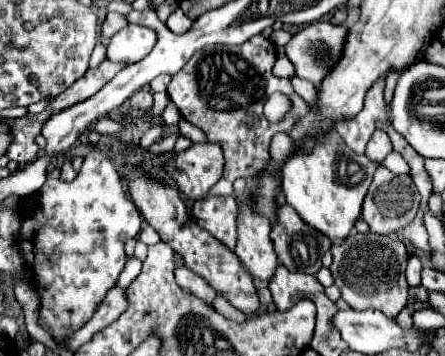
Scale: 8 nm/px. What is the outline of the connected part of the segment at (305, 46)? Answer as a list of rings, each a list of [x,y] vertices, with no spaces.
[[[319,20],[315,24],[305,26],[297,34],[293,34],[291,40],[285,44],[285,54],[295,66],[295,76],[309,80],[315,88],[321,88],[321,82],[325,80],[325,76],[335,68],[335,64],[343,56],[347,32],[349,30],[345,26],[335,26],[329,20]]]

